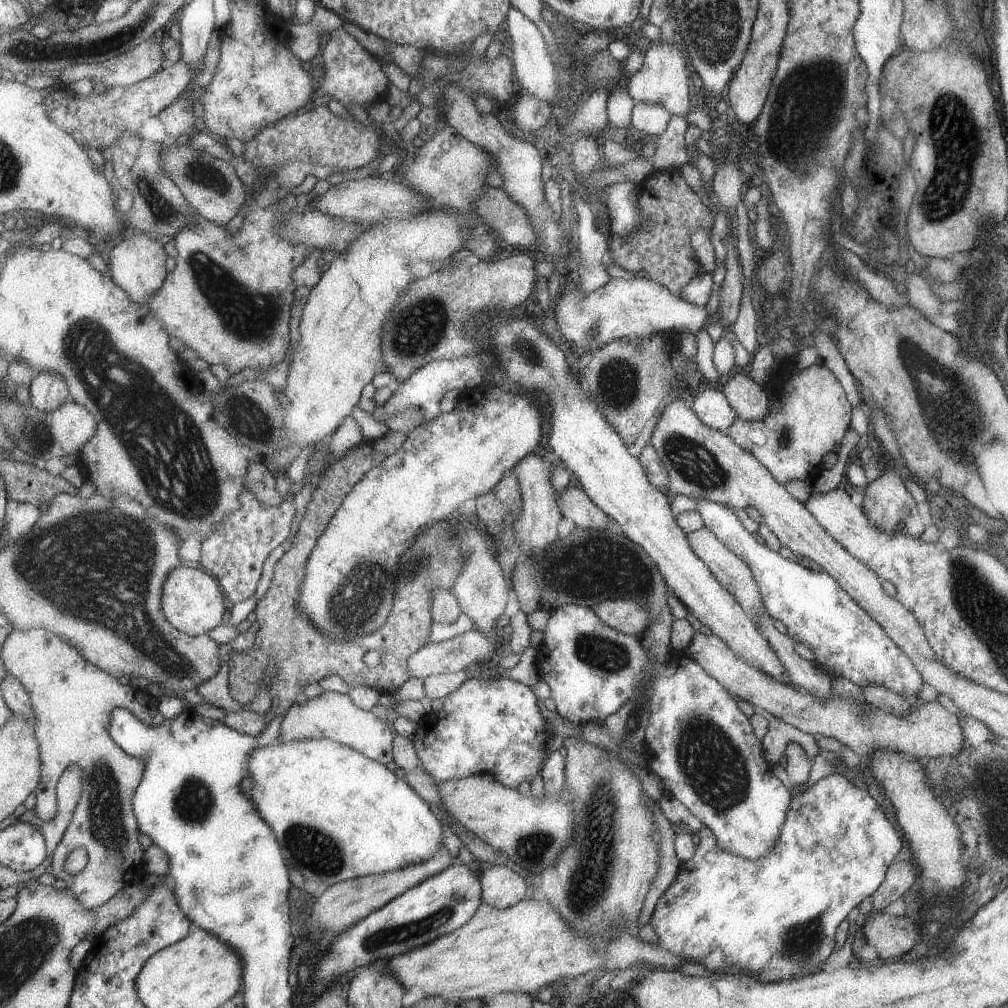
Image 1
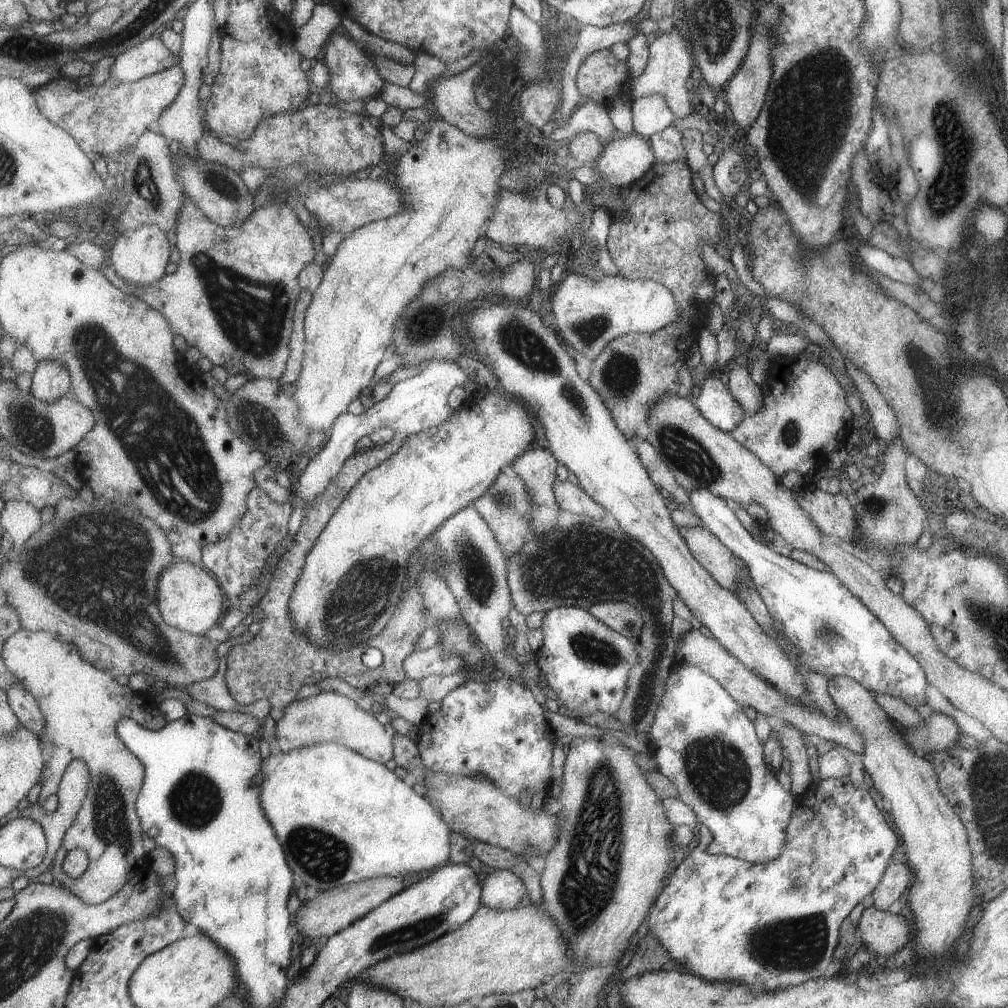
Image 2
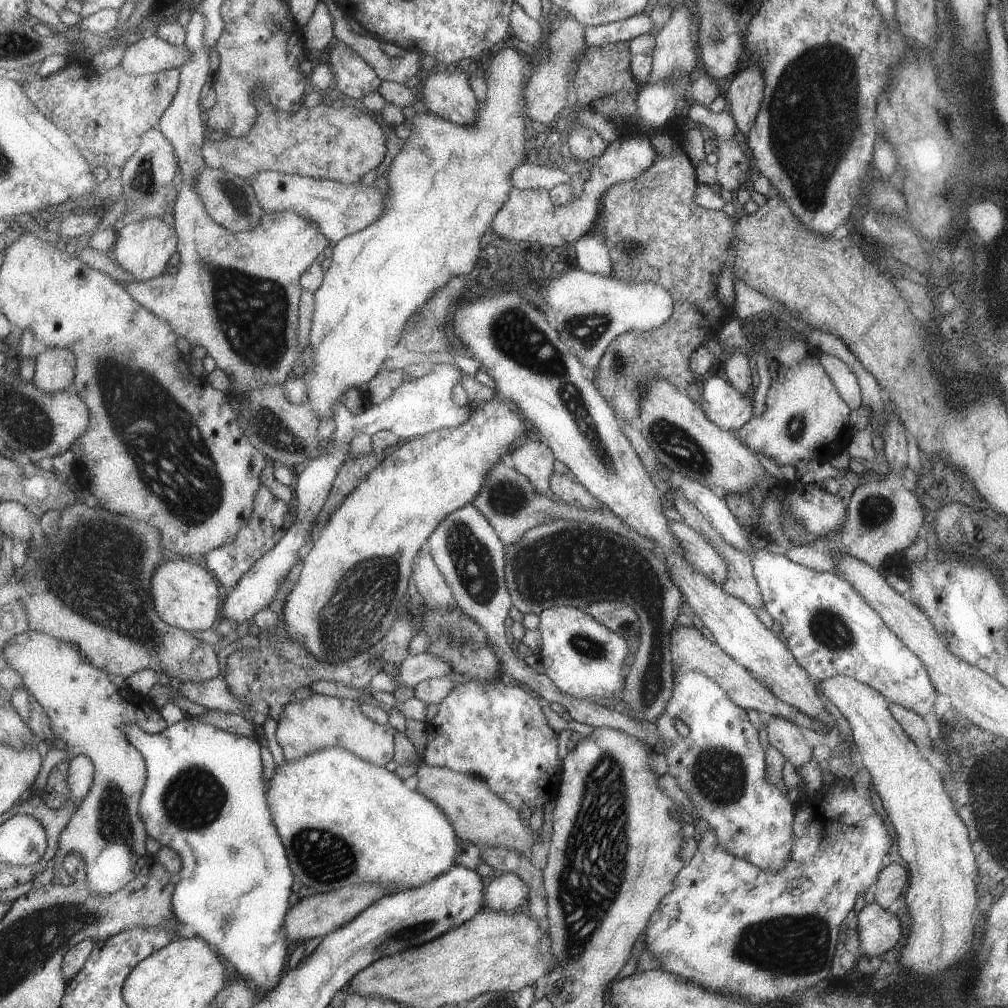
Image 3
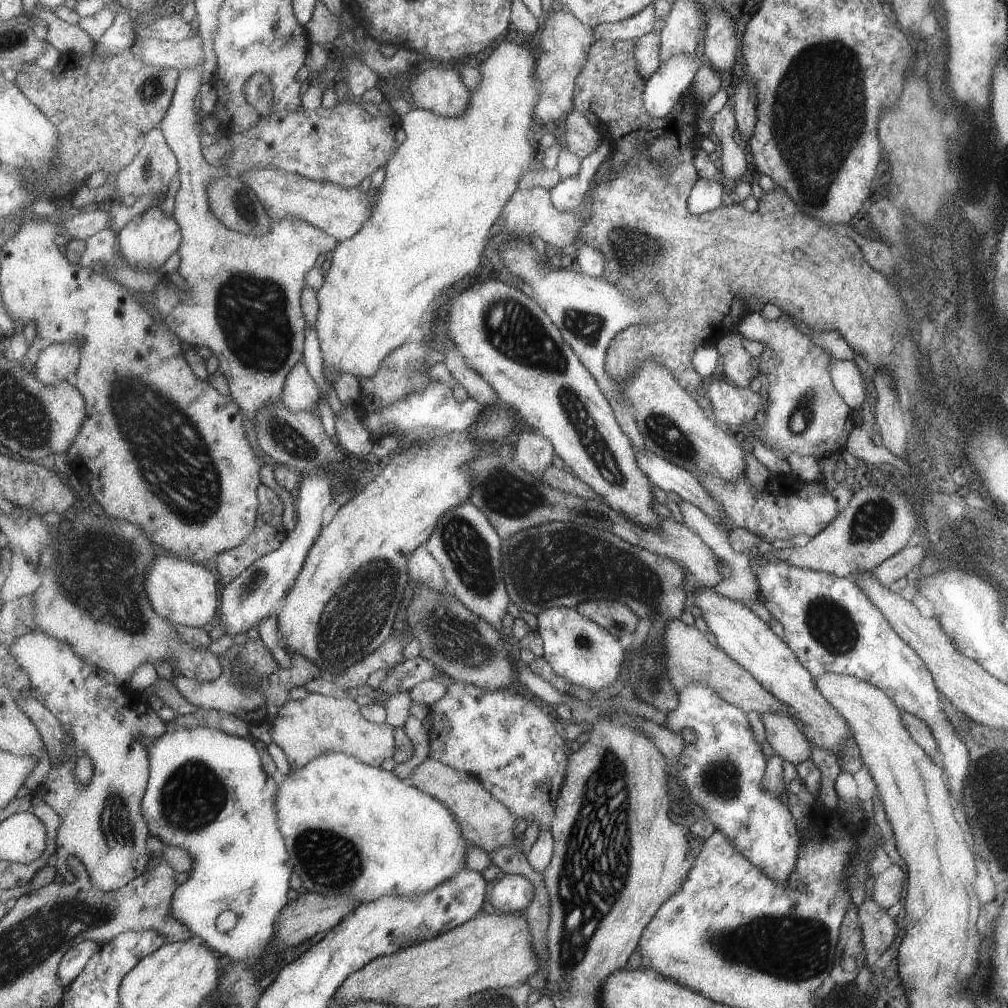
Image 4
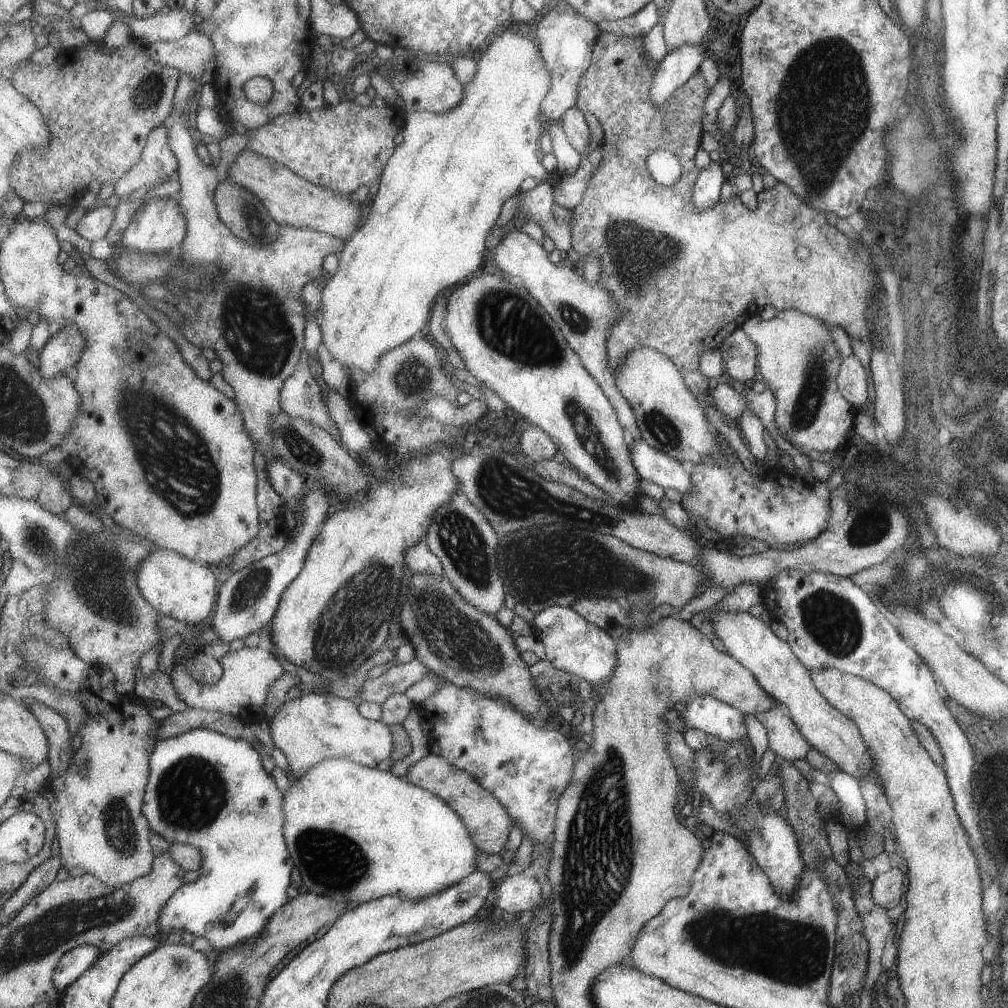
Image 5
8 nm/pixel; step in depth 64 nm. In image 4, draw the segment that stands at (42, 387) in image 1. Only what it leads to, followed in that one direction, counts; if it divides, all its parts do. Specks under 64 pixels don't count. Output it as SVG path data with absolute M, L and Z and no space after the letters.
M49 344L41 354L35 368L37 378L47 386L59 386L61 382L75 382L75 374L81 366L79 344Z

